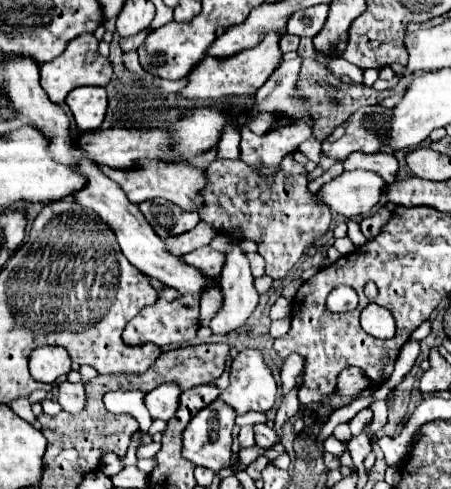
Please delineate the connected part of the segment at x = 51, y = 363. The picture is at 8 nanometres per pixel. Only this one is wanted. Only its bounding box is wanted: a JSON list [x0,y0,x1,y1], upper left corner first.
[30,346,72,384]

